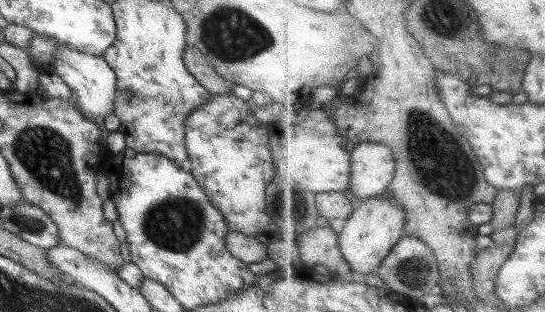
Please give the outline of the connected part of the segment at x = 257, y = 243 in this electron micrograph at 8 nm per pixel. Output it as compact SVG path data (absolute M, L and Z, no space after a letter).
M228 230L225 242L227 250L244 263L260 263L267 257L267 247L262 238Z

